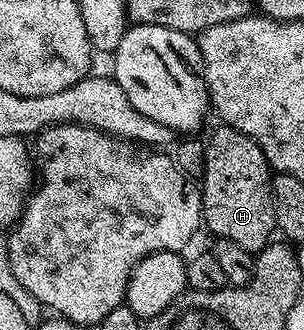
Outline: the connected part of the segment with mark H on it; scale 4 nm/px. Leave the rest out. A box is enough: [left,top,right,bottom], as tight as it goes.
[200,125,275,253]

